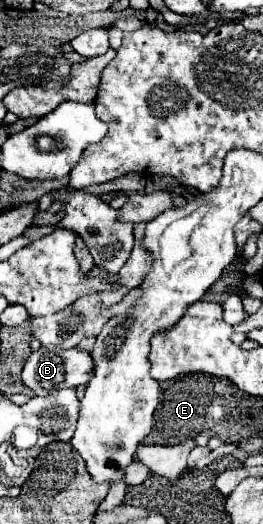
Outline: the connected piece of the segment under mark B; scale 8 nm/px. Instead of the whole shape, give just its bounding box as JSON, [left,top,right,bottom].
[21,347,95,395]

